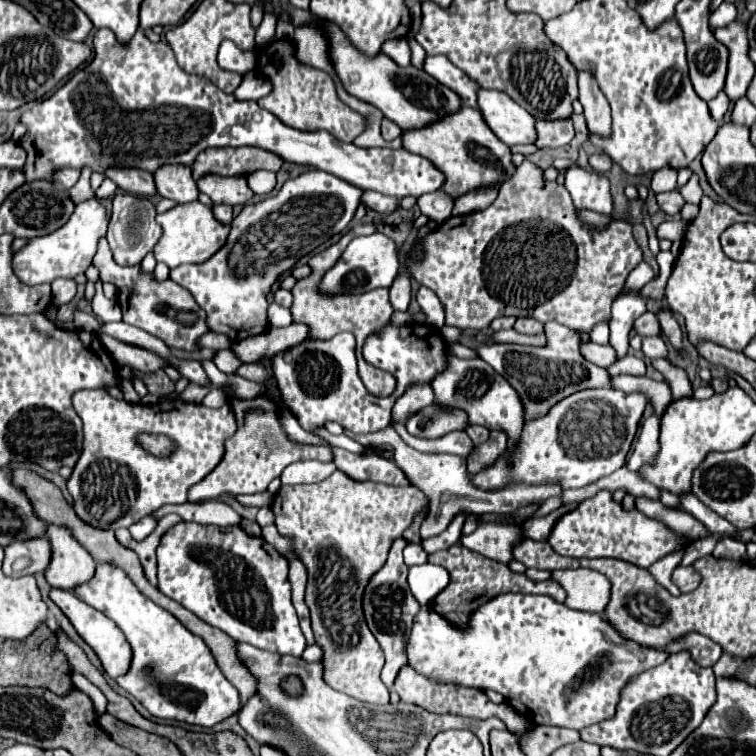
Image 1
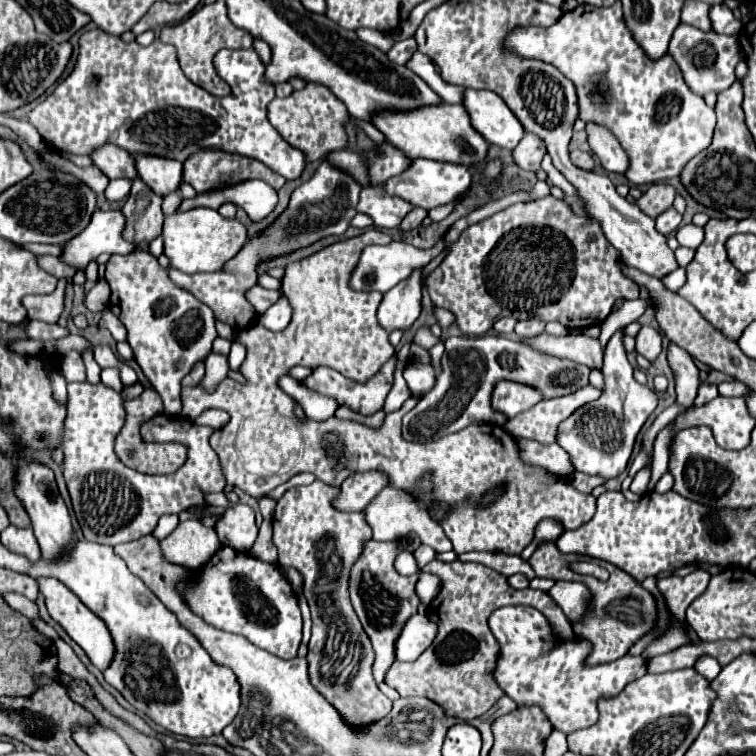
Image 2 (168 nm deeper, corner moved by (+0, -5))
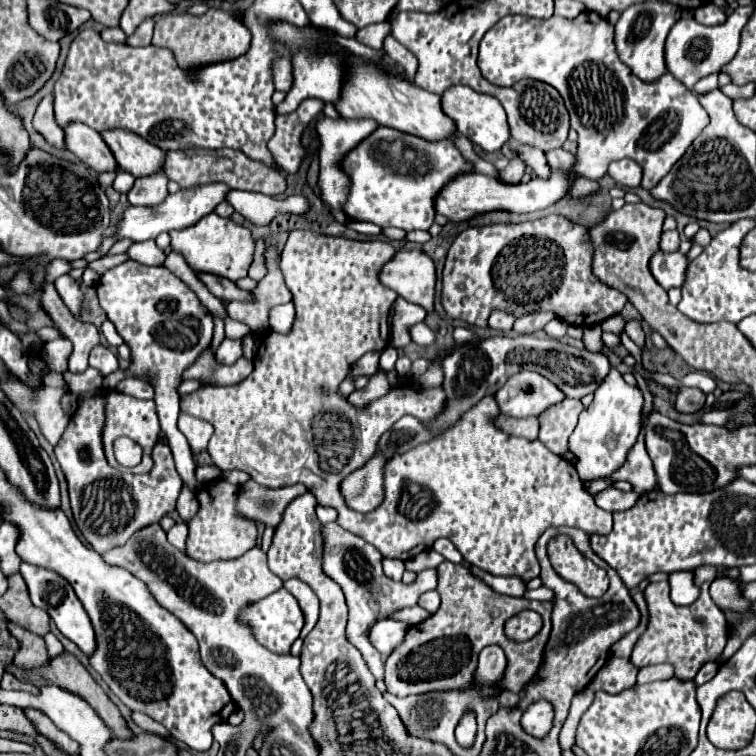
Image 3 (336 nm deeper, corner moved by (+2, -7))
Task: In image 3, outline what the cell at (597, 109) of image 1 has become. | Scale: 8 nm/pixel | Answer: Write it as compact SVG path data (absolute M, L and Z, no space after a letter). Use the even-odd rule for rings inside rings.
M618 160L608 166L608 176L620 186L636 188L636 186L640 186L642 168L632 160Z

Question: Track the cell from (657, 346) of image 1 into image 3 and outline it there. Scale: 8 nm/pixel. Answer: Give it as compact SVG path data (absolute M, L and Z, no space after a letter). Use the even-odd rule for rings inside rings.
M630 320L630 322L626 322L624 332L638 344L638 348L646 348L646 334L644 334L642 324L640 324L638 320Z

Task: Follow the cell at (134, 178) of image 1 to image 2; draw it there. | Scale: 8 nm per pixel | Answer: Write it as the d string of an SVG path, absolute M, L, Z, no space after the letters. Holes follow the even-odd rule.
M104 144L104 146L96 148L90 154L90 158L110 180L114 180L114 178L134 180L138 176L132 156L126 150L118 148L116 144Z

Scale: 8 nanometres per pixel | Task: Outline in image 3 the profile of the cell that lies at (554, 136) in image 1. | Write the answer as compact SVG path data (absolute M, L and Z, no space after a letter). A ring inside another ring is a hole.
M514 150L514 158L512 158L512 160L508 162L508 166L500 172L500 176L502 176L502 180L506 180L506 182L520 182L522 176L524 176L524 172L526 172L526 166L524 166L522 158L518 156L518 152Z

